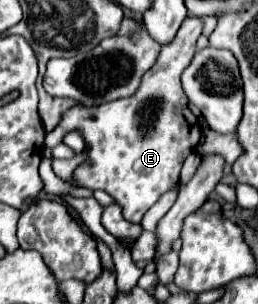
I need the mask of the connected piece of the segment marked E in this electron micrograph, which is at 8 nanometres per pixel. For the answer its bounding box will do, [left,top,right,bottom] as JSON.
[45,16,202,224]

